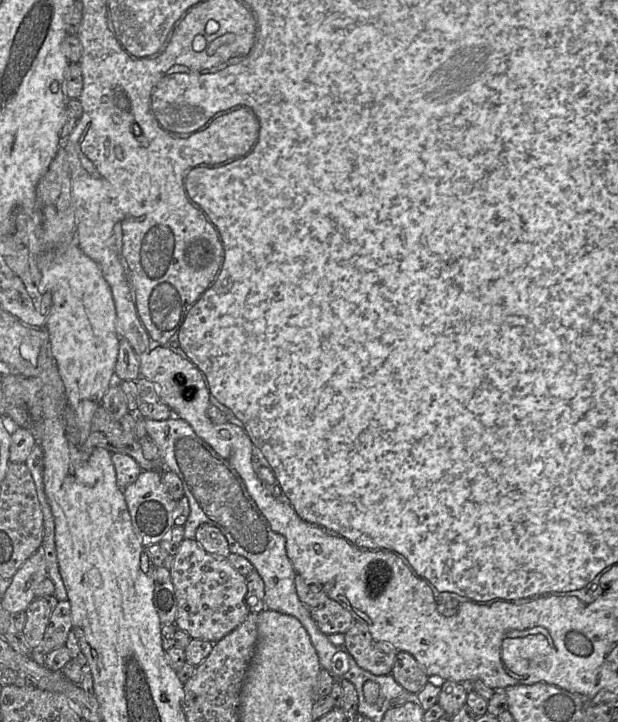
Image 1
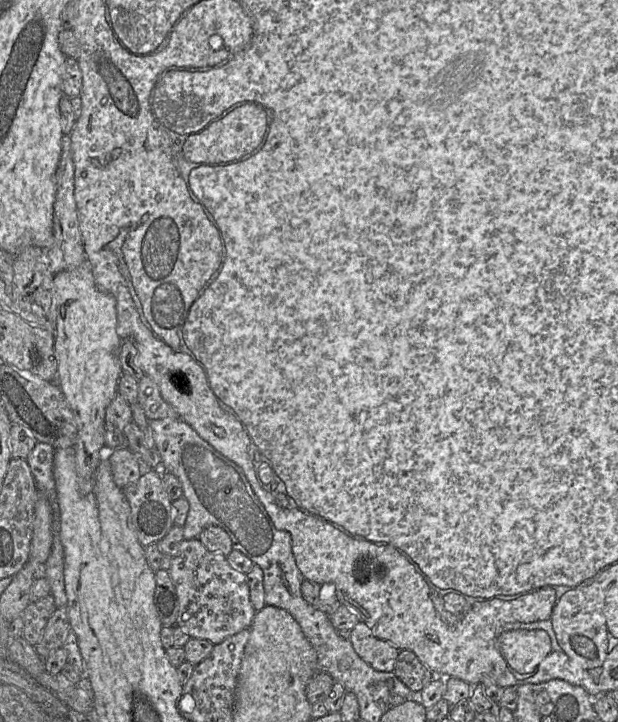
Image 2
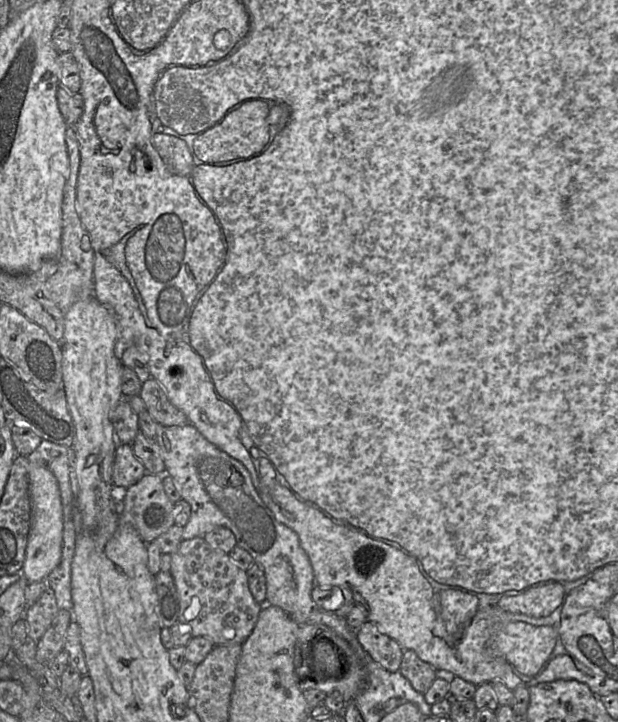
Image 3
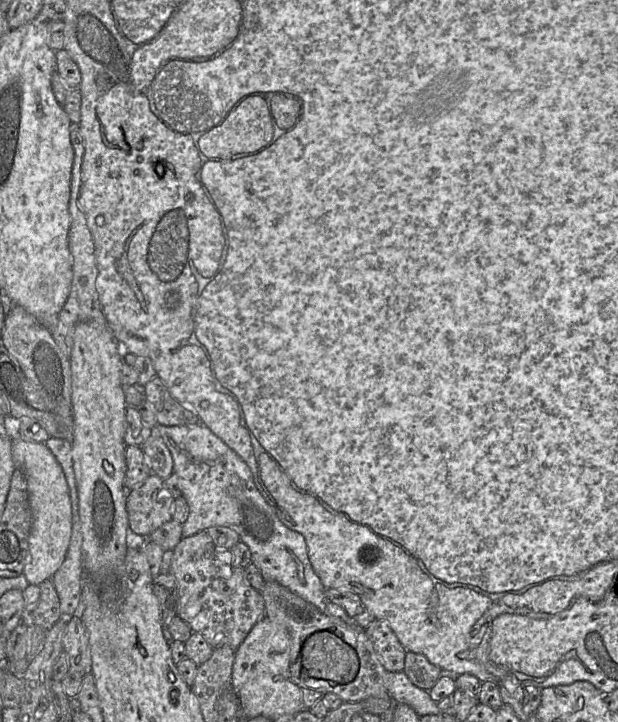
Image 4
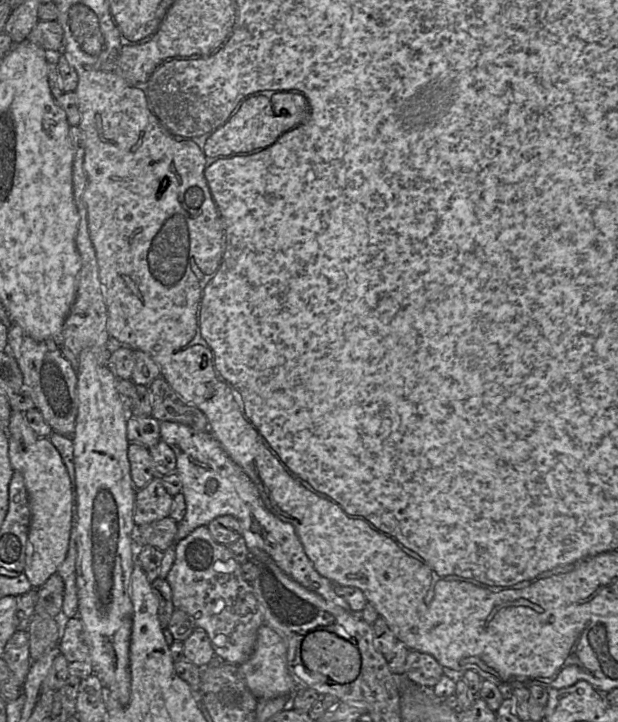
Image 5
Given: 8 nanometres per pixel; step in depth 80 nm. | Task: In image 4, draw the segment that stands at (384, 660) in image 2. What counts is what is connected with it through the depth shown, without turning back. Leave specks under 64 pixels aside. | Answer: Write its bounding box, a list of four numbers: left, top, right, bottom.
[365,618,407,671]

